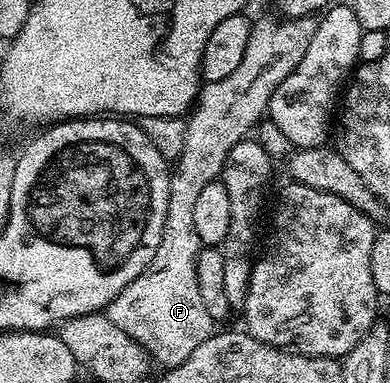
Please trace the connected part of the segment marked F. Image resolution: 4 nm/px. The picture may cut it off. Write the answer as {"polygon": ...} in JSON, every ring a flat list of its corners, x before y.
{"polygon":[[256,17,251,24,249,45,245,48,241,64,237,64,236,70,225,76,225,80,202,83,199,96,186,119,183,147,171,170,169,204,161,244,157,244,157,252,153,252,153,260,141,276,130,282,105,311,107,318,113,320,121,332,141,344,156,367,181,365,189,360,193,348,197,348,197,344,213,332,211,317,209,312,205,312,201,291,197,288,197,256,201,243,193,215,201,191,222,175,227,157,235,145,244,141,250,135,247,133,250,130,252,133,264,121,277,84,281,84,281,80,285,80,285,76,301,64,301,56,309,52,309,40,313,40,316,19,275,18]]}

